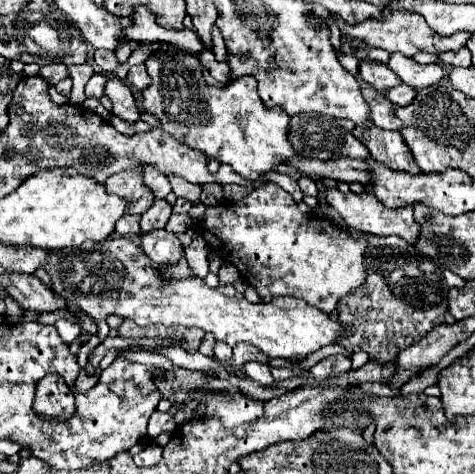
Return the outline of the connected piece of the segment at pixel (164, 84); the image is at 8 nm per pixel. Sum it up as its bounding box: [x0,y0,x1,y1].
[142,45,296,181]

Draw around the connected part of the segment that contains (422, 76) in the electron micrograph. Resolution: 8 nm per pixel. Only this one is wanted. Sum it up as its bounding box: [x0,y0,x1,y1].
[388,53,444,89]

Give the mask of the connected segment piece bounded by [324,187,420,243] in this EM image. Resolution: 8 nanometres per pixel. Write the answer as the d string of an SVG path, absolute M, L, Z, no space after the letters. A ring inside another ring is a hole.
M326 187L324 189L324 199L328 201L330 207L334 207L342 217L344 221L348 221L350 227L358 229L358 231L364 231L364 233L374 233L374 235L382 235L382 237L388 237L388 235L398 235L402 239L406 239L408 243L414 243L416 235L418 235L418 229L420 225L414 221L414 213L412 213L412 207L400 207L396 211L384 207L374 195L370 195L368 191L362 191L362 193L342 193L340 189L332 189L332 187Z

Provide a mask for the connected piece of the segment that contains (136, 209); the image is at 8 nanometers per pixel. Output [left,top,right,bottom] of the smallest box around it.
[104,171,154,215]

